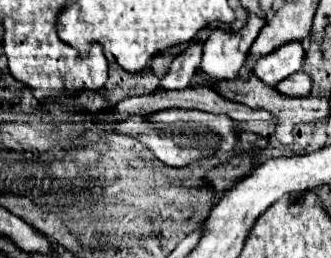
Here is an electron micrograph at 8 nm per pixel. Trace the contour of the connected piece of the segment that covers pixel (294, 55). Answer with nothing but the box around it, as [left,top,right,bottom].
[253,42,304,86]

